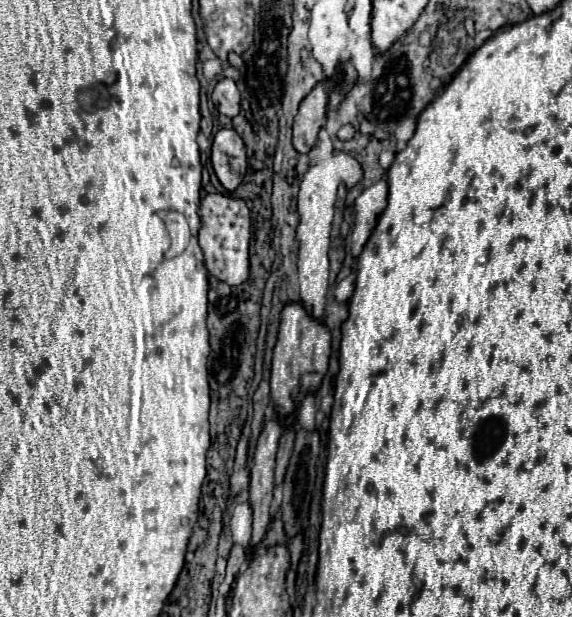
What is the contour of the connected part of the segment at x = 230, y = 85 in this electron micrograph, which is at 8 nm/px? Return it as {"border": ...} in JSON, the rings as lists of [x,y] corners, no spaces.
{"border":[[[231,78],[219,80],[219,84],[213,90],[211,100],[213,100],[215,108],[219,110],[219,114],[225,114],[229,118],[239,114],[241,96],[239,96],[239,90],[237,90],[237,86],[235,86],[235,82]]]}

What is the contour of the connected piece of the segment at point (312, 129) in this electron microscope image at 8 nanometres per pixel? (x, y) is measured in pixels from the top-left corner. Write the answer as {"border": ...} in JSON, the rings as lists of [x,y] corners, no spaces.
{"border":[[[323,82],[315,84],[315,88],[303,98],[303,104],[299,104],[299,114],[295,116],[293,126],[293,146],[297,152],[307,154],[315,144],[317,134],[327,118],[327,104],[329,94]]]}

